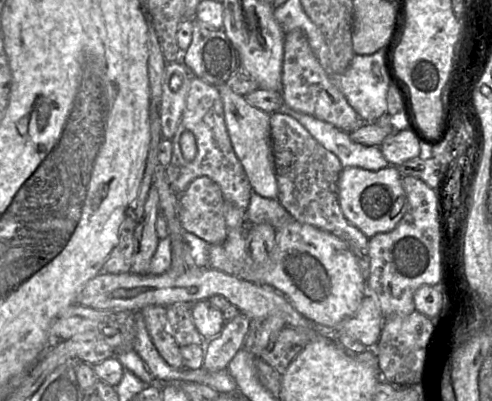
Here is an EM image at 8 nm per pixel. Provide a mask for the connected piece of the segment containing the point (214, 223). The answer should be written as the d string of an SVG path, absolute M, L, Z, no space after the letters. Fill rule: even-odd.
M207 176L197 177L182 194L179 194L178 202L179 220L183 230L196 235L210 245L223 244L228 228L224 218L224 197L217 183Z

